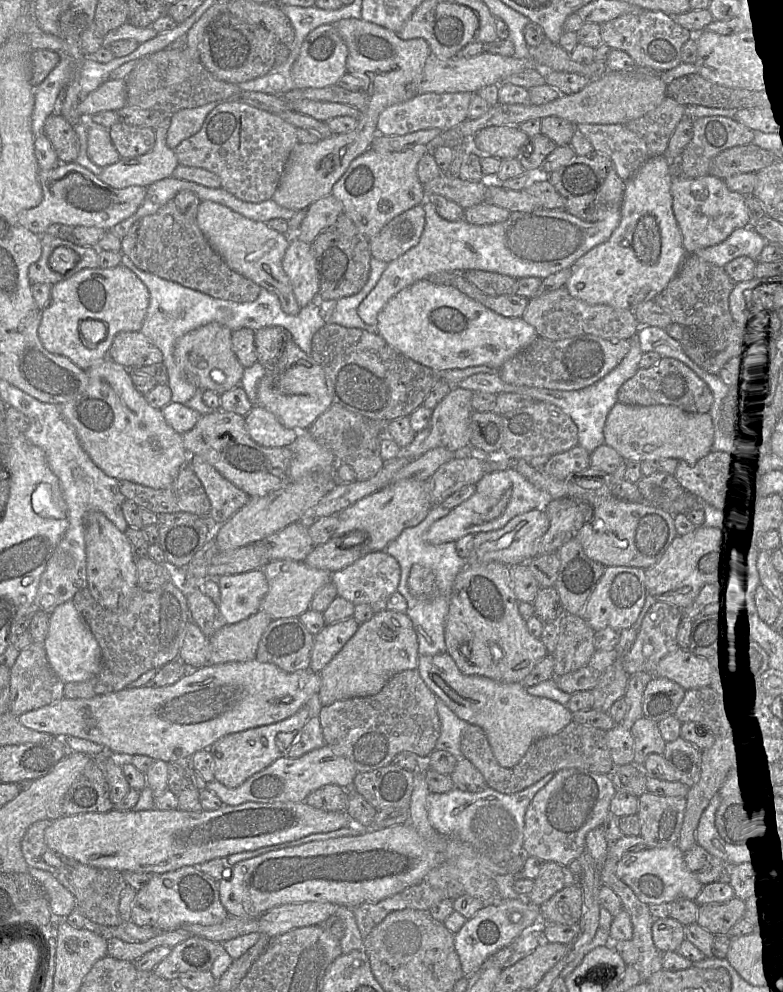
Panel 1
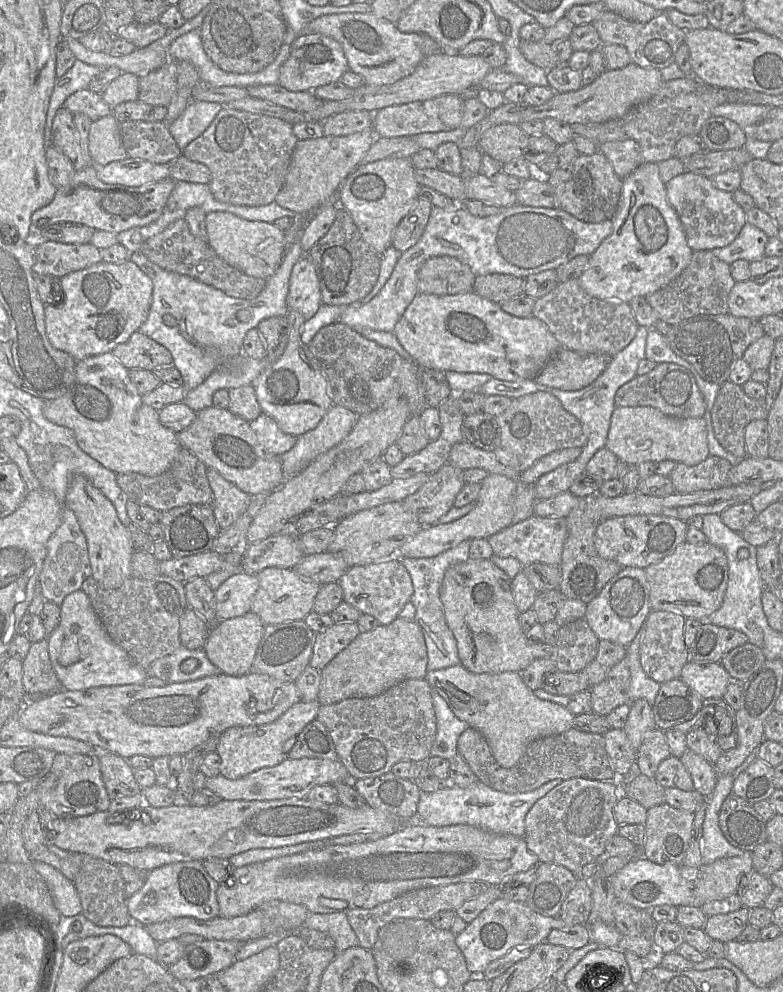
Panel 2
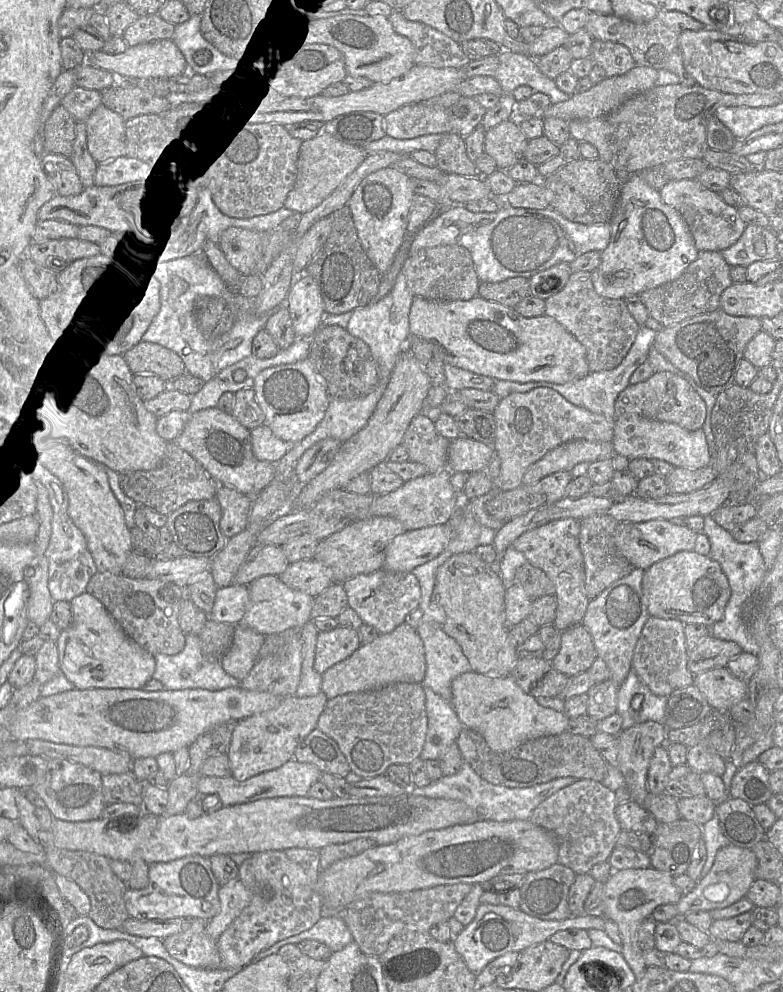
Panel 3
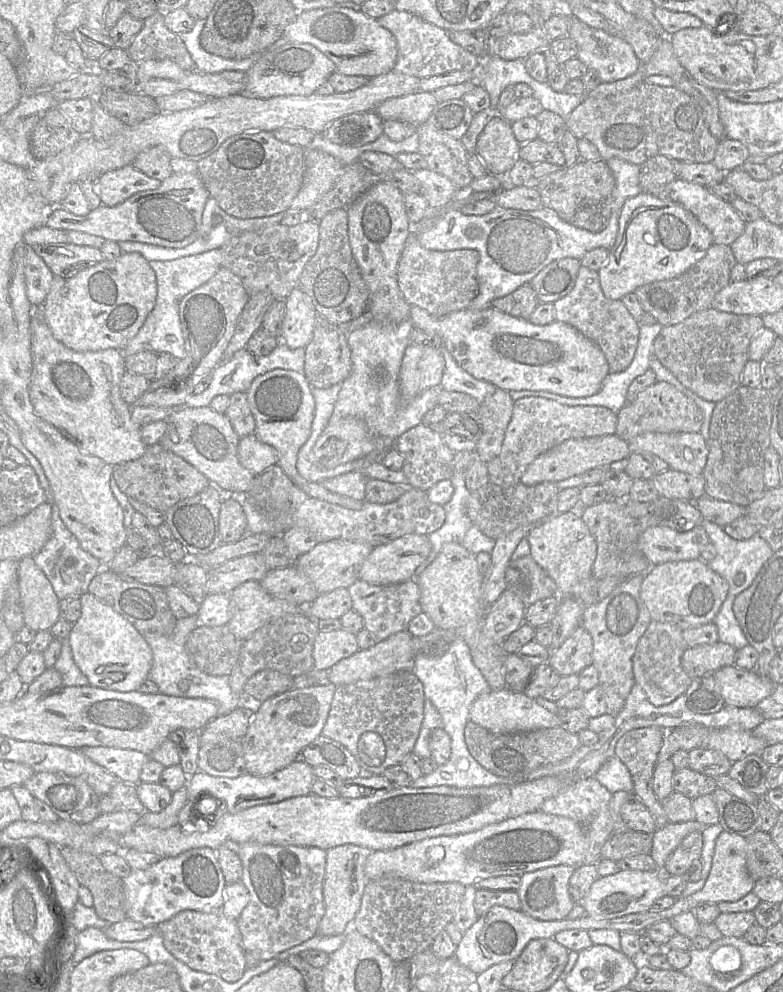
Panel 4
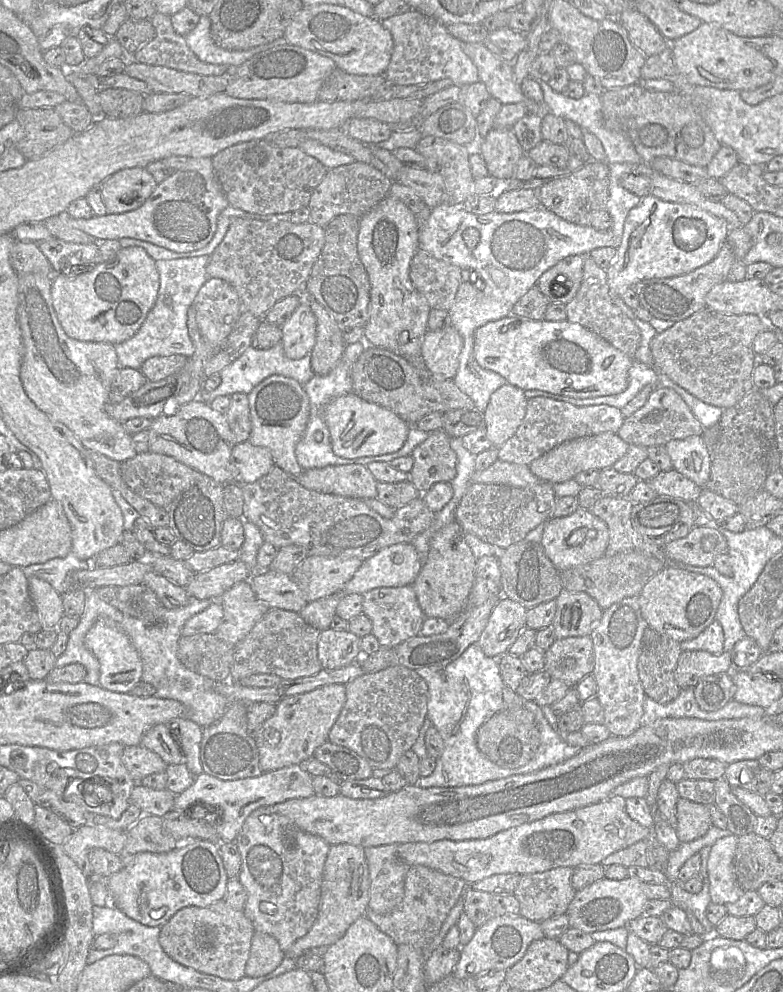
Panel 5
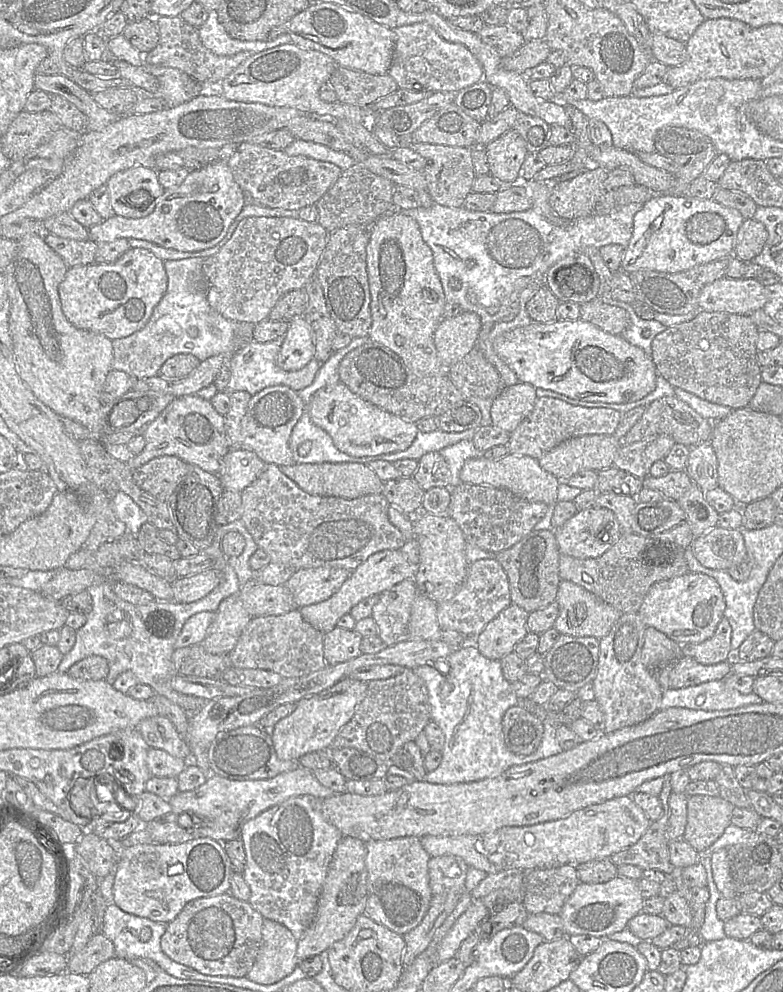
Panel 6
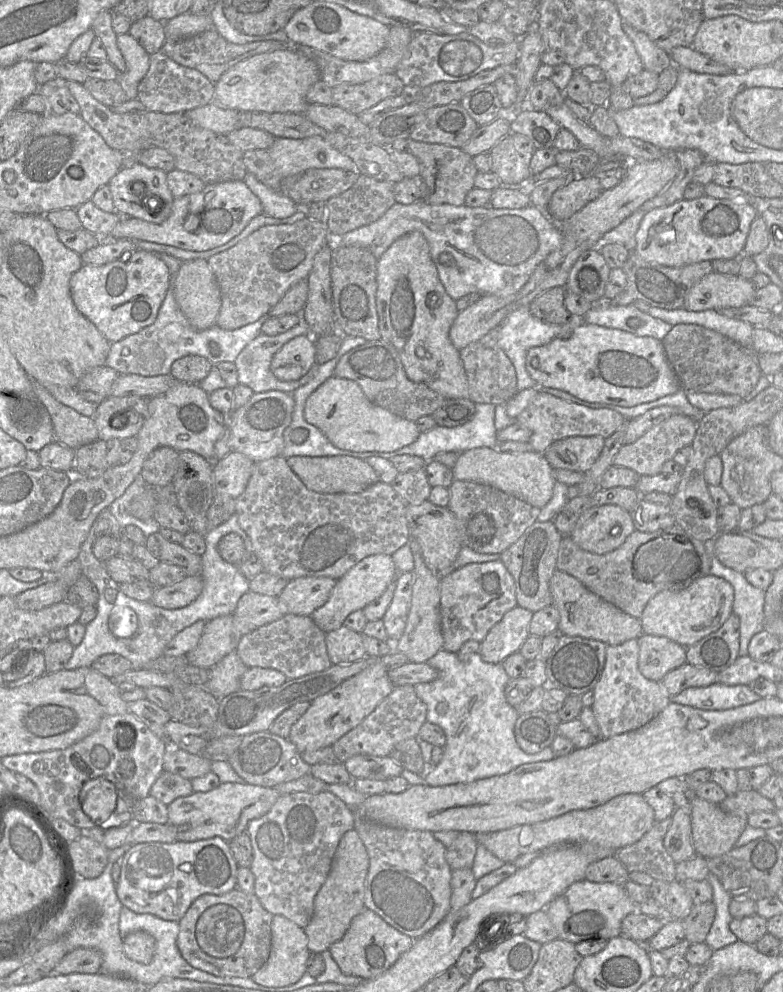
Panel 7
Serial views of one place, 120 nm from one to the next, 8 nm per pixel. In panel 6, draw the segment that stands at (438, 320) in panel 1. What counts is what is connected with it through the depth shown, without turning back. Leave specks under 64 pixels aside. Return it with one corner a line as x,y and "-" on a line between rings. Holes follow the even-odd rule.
555,320
550,323
532,322
498,336
494,341
498,356
515,372
520,383
548,389
572,399
589,402
628,403
647,396
656,387
657,369
652,357
630,344
621,335
613,335
584,321

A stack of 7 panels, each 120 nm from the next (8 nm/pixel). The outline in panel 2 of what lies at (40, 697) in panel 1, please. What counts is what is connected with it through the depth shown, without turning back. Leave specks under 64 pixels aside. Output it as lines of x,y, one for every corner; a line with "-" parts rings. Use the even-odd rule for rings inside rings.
47,638
31,644
22,665
26,698
42,697
62,689
51,665

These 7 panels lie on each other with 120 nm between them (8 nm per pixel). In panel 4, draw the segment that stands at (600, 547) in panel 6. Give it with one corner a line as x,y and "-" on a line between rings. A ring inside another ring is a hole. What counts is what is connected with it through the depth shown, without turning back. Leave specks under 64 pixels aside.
581,508
556,513
534,525
526,535
530,556
555,582
558,597
572,596
574,586
592,576
597,545
594,536
581,518

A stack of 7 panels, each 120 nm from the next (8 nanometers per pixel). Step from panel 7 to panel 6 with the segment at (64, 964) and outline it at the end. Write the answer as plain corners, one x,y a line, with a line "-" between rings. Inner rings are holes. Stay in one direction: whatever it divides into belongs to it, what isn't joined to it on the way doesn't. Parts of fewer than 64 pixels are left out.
96,932
80,952
65,956
67,972
89,975
99,964
115,957
115,950
108,938

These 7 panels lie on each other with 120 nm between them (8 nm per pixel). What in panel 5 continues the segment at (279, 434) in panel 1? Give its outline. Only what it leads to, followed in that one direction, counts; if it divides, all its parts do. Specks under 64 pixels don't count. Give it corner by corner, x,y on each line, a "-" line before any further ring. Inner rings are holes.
250,441
234,445
231,461
238,470
238,483
253,483
266,475
275,465
271,452

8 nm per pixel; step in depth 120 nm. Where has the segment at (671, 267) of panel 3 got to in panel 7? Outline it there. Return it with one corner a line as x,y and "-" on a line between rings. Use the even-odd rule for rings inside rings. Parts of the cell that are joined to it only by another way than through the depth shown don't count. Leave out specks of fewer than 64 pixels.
706,195
693,200
679,200
669,206
647,212
635,234
636,253
641,259
667,267
682,267
702,261
739,259
750,229
758,213
753,205
737,200
716,199

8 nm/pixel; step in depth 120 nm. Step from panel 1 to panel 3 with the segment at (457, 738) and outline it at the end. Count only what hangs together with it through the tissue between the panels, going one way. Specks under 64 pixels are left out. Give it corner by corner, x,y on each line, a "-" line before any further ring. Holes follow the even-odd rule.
431,688
424,689
428,729
420,758
424,761
439,761
465,727
449,701
441,698

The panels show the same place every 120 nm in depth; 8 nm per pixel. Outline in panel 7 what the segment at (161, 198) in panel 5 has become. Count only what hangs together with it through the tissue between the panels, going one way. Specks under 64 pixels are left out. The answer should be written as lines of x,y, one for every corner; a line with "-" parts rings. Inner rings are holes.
244,181
207,184
201,192
175,198
170,216
160,224
123,217
113,228
109,239
148,241
202,252
228,243
239,235
255,216
262,213
261,201

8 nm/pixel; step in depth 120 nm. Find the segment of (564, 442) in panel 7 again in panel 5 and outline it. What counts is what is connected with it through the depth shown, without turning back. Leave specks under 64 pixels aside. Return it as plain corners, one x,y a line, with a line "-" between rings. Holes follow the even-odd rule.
604,432
566,441
535,459
529,467
530,471
541,482
562,483
573,479
582,471
603,470
612,467
616,461
625,455
629,446
617,433

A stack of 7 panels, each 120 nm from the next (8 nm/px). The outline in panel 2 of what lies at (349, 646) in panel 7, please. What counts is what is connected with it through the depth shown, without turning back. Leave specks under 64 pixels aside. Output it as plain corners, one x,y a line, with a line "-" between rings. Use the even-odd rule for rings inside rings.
334,623
325,631
316,634
309,665
316,670
322,670
359,634
356,623

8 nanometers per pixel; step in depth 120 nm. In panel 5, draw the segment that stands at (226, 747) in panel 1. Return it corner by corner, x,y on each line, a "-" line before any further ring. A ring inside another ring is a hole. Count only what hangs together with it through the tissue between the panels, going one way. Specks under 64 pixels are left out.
330,684
313,691
282,699
276,711
254,733
263,772
304,764
315,750
328,741
329,732
346,701
346,685

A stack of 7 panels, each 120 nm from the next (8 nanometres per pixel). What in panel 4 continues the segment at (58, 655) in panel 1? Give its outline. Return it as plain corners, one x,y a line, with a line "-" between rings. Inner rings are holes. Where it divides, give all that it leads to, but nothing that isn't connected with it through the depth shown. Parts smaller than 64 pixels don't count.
85,593
79,599
81,602
81,615
72,625
68,635
75,664
88,678
90,686
119,692
137,691
138,687
148,677
152,666
152,650
150,646
143,635
126,619
92,594

